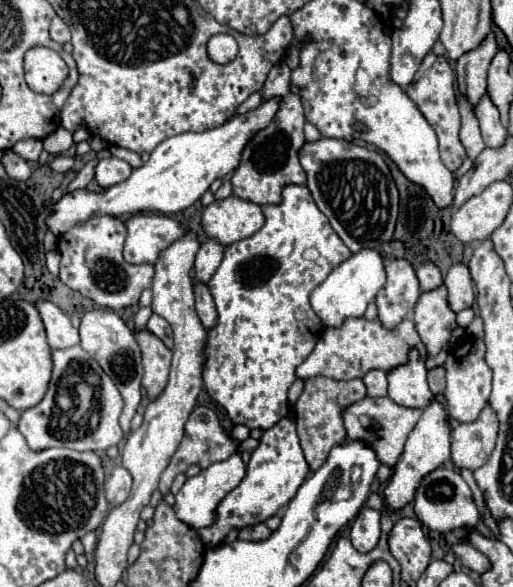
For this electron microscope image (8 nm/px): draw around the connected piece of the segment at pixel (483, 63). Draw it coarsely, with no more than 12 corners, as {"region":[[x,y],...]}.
{"region":[[489,33],[455,63],[459,93],[473,109],[485,95],[487,67],[497,53]]}

